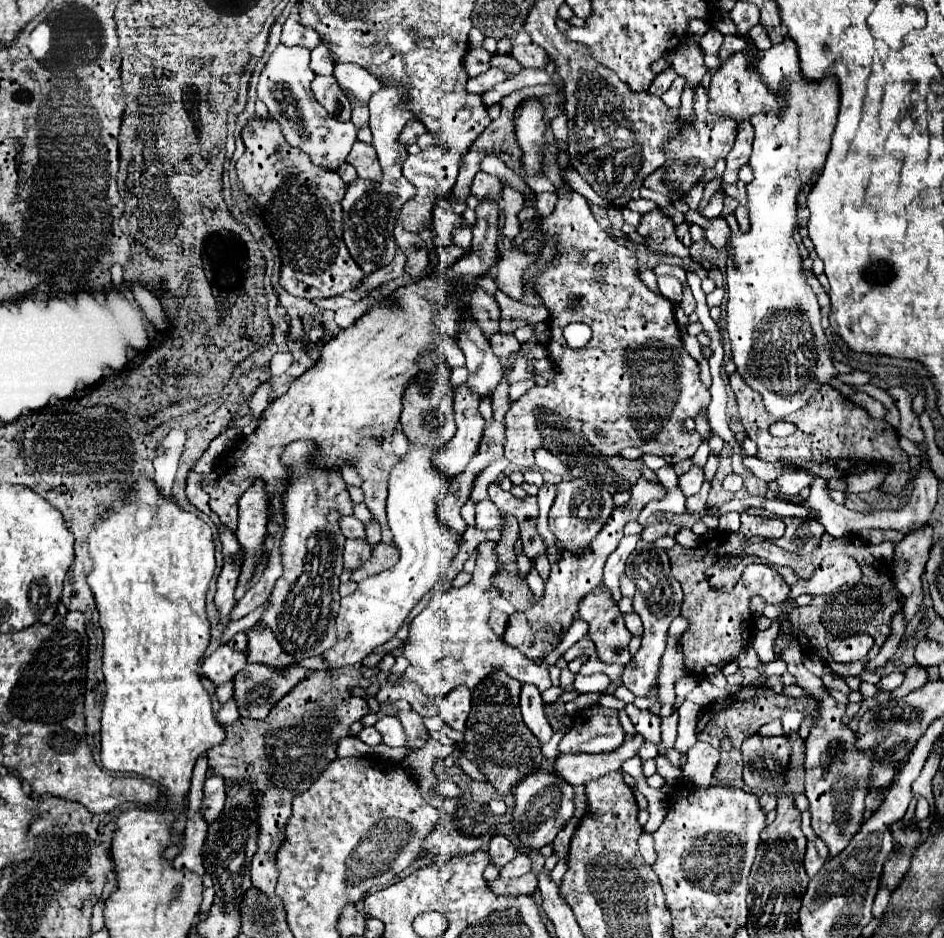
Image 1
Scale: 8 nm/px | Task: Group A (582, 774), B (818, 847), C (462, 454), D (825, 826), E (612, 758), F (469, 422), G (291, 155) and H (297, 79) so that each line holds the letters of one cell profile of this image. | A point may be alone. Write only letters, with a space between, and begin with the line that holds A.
A E
B
C F
D
G
H

